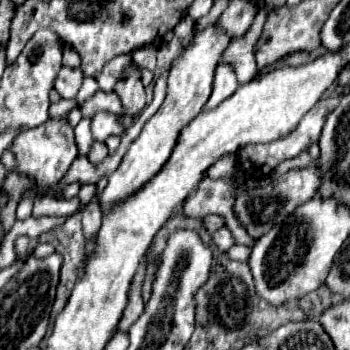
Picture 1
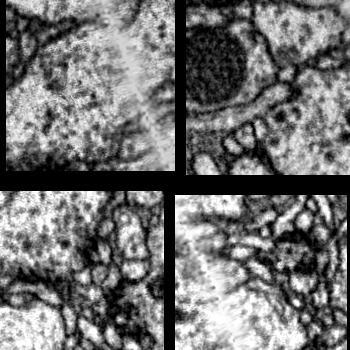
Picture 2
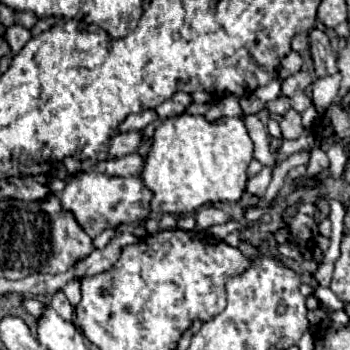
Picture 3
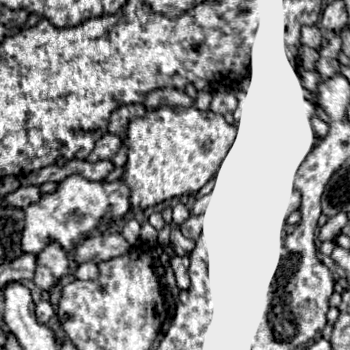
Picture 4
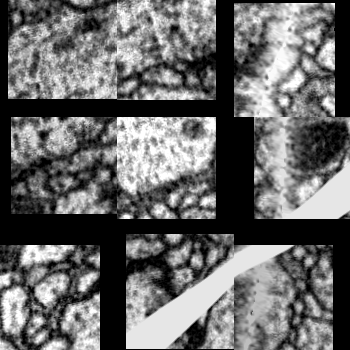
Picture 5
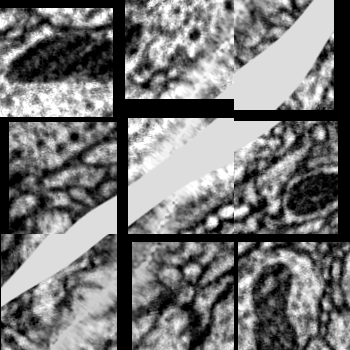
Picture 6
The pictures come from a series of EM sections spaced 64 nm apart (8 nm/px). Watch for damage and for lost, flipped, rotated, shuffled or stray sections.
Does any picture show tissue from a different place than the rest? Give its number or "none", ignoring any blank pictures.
1

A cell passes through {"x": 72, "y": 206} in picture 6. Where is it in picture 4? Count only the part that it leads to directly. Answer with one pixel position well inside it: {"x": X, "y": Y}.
{"x": 21, "y": 198}

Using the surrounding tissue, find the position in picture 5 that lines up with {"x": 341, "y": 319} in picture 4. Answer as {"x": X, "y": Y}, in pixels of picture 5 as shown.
{"x": 306, "y": 326}

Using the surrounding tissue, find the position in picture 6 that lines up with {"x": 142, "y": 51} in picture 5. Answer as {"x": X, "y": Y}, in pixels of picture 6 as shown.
{"x": 163, "y": 51}

